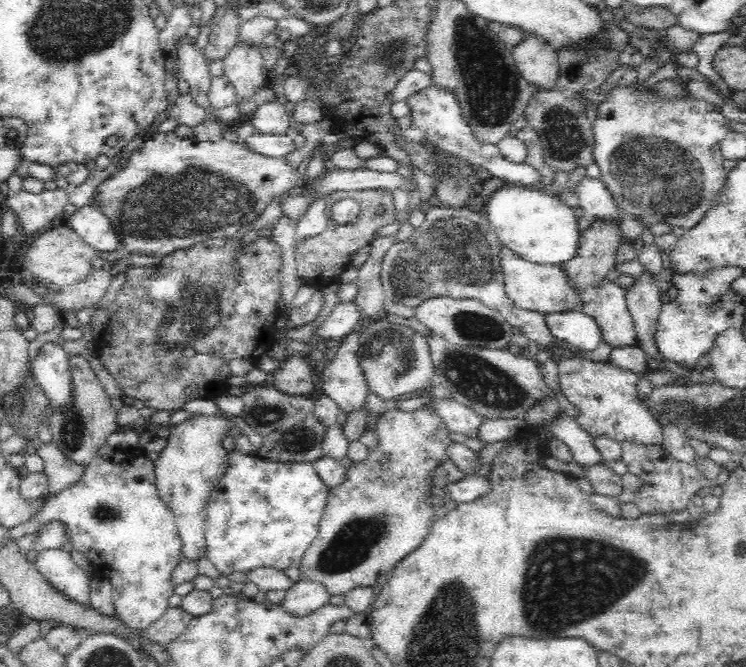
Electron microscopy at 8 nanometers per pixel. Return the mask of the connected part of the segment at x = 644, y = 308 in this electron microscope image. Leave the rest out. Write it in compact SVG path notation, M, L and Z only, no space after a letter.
M638 279L634 287L628 289L627 305L635 326L635 342L645 354L646 368L643 375L668 373L664 357L655 337L662 301L655 280Z

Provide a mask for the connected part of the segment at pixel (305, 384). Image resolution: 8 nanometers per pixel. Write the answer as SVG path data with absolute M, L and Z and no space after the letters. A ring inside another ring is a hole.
M300 352L288 353L282 364L273 372L274 388L289 395L307 396L314 382L308 365L309 356Z

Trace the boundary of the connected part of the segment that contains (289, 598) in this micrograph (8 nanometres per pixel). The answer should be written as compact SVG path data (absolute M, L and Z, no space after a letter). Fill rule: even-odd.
M301 578L286 590L282 604L290 614L310 614L313 610L326 606L332 594L321 582L314 582L308 578Z

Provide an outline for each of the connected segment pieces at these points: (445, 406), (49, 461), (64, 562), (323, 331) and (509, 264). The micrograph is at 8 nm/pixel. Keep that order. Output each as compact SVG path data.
M450 400L430 402L435 404L436 412L450 429L450 433L462 434L464 438L479 438L483 418L472 409Z
M39 439L32 441L36 454L42 458L44 472L48 477L49 495L58 494L74 484L80 478L83 470L82 467L67 461L62 456L62 451L52 442L41 442Z
M43 550L37 554L34 565L44 577L44 581L50 585L50 589L60 593L82 611L91 607L91 576L72 561L68 551Z
M338 303L335 309L316 328L315 333L324 339L338 341L359 325L358 309L354 303Z
M498 240L498 263L500 263L504 293L514 305L521 309L536 311L540 314L568 312L579 308L585 300L575 296L560 266L537 265L524 260L511 248L501 244L500 240Z

